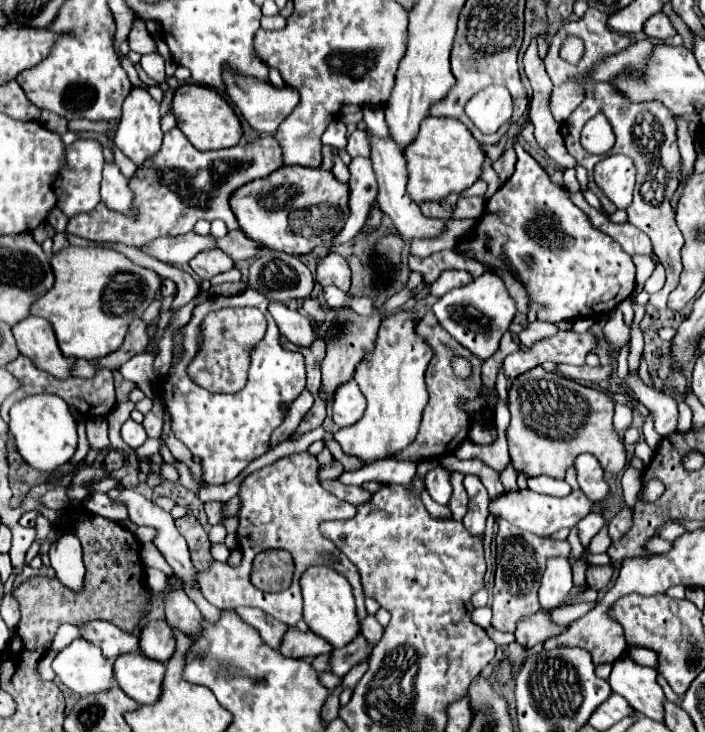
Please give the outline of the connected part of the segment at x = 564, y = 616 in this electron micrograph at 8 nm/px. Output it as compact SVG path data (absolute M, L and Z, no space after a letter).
M593 601L591 603L578 603L554 609L551 613L551 620L558 625L569 625L574 620L588 613L597 604L597 601Z

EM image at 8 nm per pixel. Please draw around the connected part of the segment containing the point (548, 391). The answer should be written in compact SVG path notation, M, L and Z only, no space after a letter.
M536 366L512 382L508 396L512 418L506 438L516 470L524 470L528 476L546 474L564 478L576 456L584 452L596 456L600 466L610 474L626 468L624 442L612 426L614 402L604 390L582 386L558 372L546 372L542 366Z

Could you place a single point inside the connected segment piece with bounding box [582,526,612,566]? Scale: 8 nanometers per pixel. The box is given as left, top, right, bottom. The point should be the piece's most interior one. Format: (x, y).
(600, 542)

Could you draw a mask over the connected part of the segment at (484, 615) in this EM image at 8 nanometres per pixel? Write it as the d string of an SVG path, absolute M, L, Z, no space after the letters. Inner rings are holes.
M488 606L476 608L472 612L472 622L478 624L478 626L482 626L482 628L490 628L490 620L492 620L492 610Z

